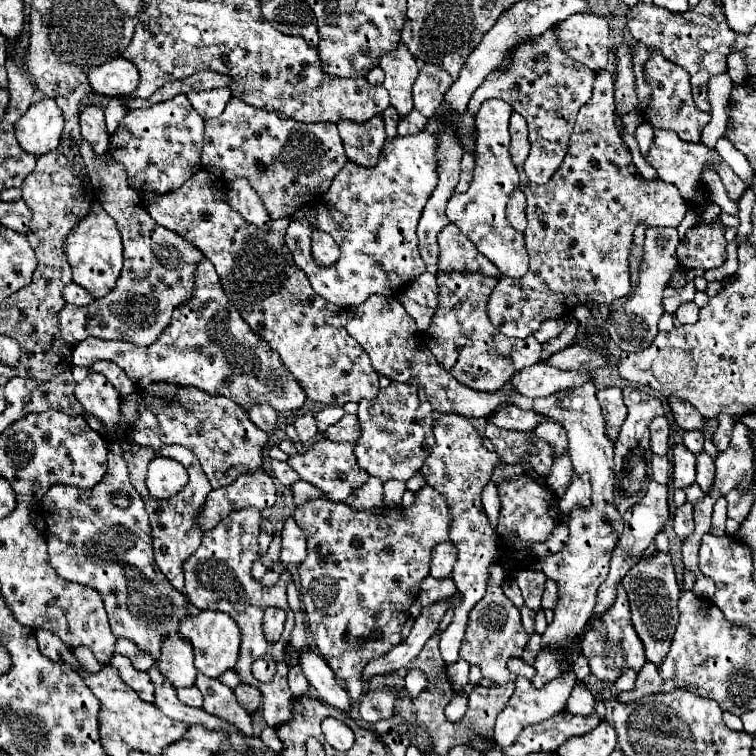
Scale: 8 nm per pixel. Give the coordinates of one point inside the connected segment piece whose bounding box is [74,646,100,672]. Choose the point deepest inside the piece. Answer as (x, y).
(85, 657)

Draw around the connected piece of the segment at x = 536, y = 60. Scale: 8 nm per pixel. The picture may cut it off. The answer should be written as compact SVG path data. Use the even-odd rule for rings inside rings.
M550 28L550 32L544 32L542 36L518 46L506 70L494 70L490 76L486 76L482 86L472 94L468 102L468 114L476 116L480 104L490 98L500 98L508 102L518 114L522 114L528 124L530 140L530 154L524 162L524 172L530 182L548 184L566 156L576 114L580 106L590 100L594 78L594 70L578 64L574 58L560 50L554 28Z

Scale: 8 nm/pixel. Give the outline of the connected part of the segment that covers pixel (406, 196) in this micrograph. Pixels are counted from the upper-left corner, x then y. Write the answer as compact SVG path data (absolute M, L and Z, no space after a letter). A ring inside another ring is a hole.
M430 118L428 126L416 136L404 136L386 140L380 160L374 168L362 168L354 162L348 162L338 176L334 176L330 190L322 196L320 208L328 214L314 212L314 226L328 232L340 246L340 260L316 272L318 268L310 256L310 236L312 222L292 220L286 232L286 246L290 248L294 262L308 276L314 292L324 300L348 308L362 304L372 294L394 296L410 280L426 272L426 264L418 252L416 224L420 212L434 192L438 182L436 172L436 134L438 124Z

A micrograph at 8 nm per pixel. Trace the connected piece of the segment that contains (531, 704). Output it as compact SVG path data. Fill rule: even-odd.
M572 672L566 674L566 676L562 674L560 678L554 678L550 684L546 684L546 688L540 688L540 690L536 690L528 678L522 678L522 676L516 678L516 690L514 690L510 702L506 704L506 708L498 714L494 742L500 748L508 748L508 746L514 744L514 738L522 732L522 728L526 728L530 724L536 724L536 722L542 722L542 720L548 720L550 716L562 712L574 684L576 684L576 680L574 680Z

